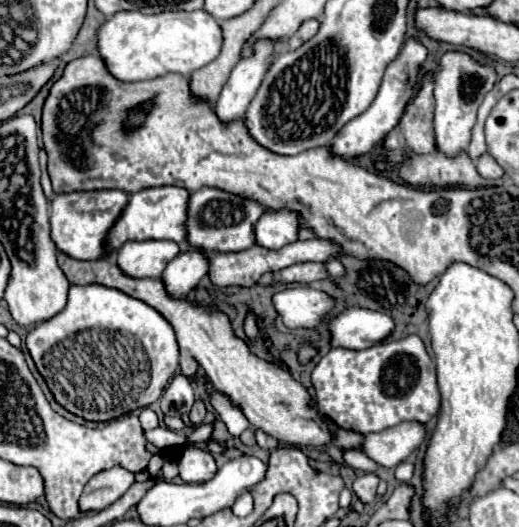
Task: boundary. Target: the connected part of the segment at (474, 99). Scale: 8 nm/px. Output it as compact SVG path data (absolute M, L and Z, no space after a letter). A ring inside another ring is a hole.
M447 51L441 55L439 71L433 79L433 97L435 97L435 119L433 119L433 131L437 139L437 147L447 153L455 155L463 149L467 149L471 139L471 129L477 121L477 109L485 97L497 83L497 71L495 67L487 65L485 61L465 53L465 51Z

